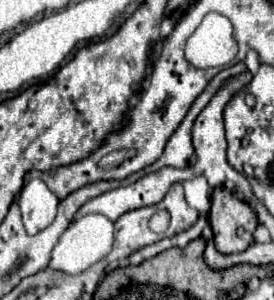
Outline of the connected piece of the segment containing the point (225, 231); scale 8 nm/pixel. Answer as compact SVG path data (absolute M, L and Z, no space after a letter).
M217 188L213 192L209 226L213 230L217 252L245 252L245 248L253 244L253 232L257 224L255 212L237 196L229 194L225 188Z

